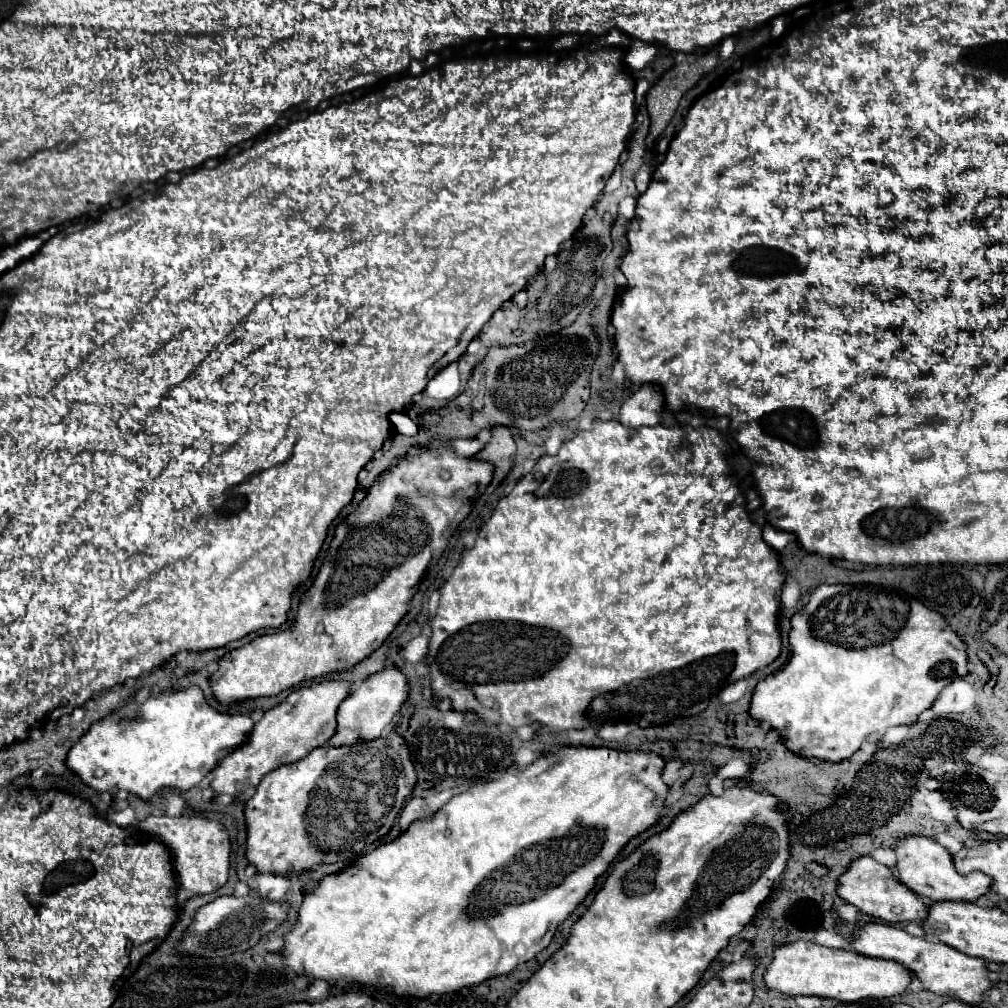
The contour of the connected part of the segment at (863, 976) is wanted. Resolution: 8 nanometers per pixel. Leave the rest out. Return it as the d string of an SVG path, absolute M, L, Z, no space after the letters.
M799 940L773 950L773 960L763 974L763 980L769 990L787 996L819 996L839 1002L859 1002L863 998L889 998L893 994L903 994L911 982L911 974L891 960L875 960L851 950L835 950Z

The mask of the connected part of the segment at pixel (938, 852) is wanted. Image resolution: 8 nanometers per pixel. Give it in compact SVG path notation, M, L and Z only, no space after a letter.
M907 836L907 838L901 838L895 846L895 852L899 856L897 860L897 878L907 886L911 888L915 894L919 896L925 896L925 898L931 898L931 902L939 902L939 900L975 900L975 898L981 898L989 892L989 884L991 880L975 870L967 876L961 876L955 872L953 868L953 862L951 862L951 854L939 846L933 838L927 838L927 836Z

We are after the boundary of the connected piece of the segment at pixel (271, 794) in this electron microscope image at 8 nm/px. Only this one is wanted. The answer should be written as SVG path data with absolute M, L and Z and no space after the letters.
M391 732L389 738L377 738L371 742L359 742L357 746L321 746L305 758L279 766L267 774L255 794L245 804L245 826L247 826L247 850L245 858L255 866L257 874L279 874L291 876L305 870L313 870L319 864L345 862L361 854L363 848L383 838L393 820L405 806L415 784L415 770L403 746L403 738Z

